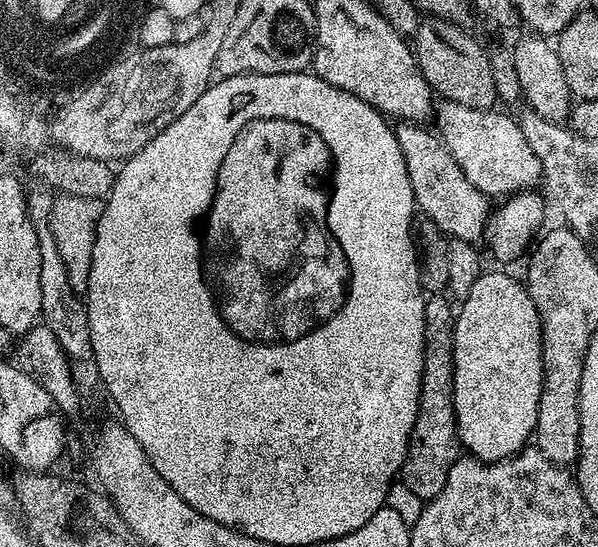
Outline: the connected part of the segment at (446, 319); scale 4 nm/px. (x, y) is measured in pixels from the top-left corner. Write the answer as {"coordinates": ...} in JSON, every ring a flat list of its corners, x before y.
{"coordinates":[[443,293,424,300,424,363,418,416,408,437,408,451,399,477,420,499,438,496,446,484,446,476,458,457,456,409,454,408,454,332,457,311]]}

